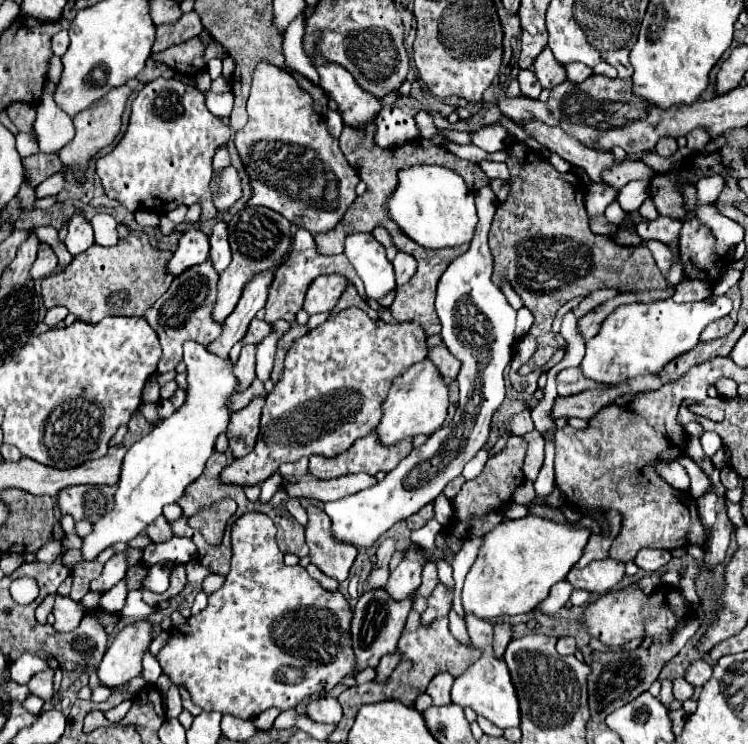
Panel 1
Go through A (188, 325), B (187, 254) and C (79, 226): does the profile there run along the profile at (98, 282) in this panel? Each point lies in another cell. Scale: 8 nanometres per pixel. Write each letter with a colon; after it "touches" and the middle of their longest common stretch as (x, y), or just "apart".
A: touches (159, 297)
B: touches (166, 264)
C: touches (84, 250)

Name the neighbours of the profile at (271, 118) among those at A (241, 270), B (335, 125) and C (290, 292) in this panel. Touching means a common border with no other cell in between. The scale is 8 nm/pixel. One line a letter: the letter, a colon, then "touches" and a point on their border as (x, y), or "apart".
A: touches (271, 210)
B: touches (327, 129)
C: touches (307, 230)

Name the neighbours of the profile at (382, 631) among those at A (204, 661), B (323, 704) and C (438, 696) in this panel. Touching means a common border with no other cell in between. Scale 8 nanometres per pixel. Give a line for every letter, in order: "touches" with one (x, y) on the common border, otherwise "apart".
A: touches (350, 642)
B: apart
C: apart

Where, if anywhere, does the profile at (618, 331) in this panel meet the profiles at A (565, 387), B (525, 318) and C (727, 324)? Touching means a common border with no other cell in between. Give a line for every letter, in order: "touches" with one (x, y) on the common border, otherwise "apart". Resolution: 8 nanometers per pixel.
A: touches (589, 377)
B: apart
C: touches (709, 323)

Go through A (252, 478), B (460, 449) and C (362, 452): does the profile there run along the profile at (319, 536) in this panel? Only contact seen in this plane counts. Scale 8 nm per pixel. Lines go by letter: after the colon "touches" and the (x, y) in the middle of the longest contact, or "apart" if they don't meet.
A: apart
B: touches (333, 533)
C: apart

